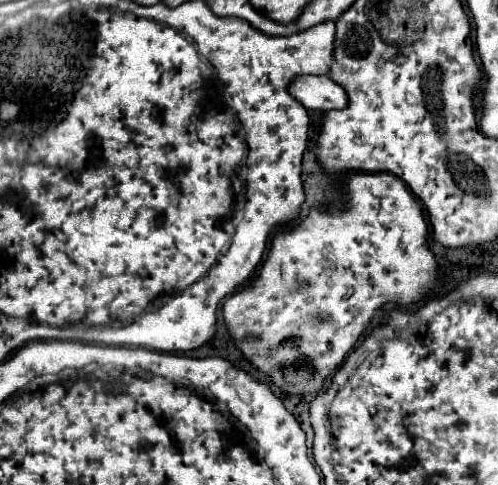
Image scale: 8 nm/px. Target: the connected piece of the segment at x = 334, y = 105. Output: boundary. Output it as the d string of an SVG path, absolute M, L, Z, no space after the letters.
M295 77L295 81L289 87L289 93L311 111L345 109L349 105L347 91L329 77Z

